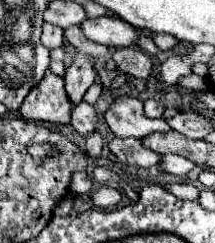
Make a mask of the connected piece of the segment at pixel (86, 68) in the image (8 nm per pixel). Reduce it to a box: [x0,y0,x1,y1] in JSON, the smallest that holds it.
[64,25,108,103]

